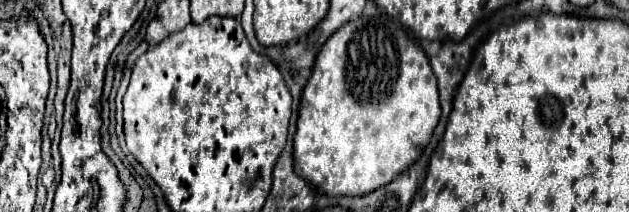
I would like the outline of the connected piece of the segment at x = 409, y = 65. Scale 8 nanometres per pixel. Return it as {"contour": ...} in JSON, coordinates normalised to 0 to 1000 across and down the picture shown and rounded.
{"contour":[[[574,75],[542,123],[510,217],[501,274],[494,368],[488,377],[479,443],[472,623],[466,660],[469,802],[494,877],[504,877],[523,925],[587,915],[618,868],[631,821],[647,802],[647,783],[653,783],[669,736],[669,679],[682,670],[698,547],[701,500],[695,377],[685,340],[685,302],[676,245],[618,75]]]}

